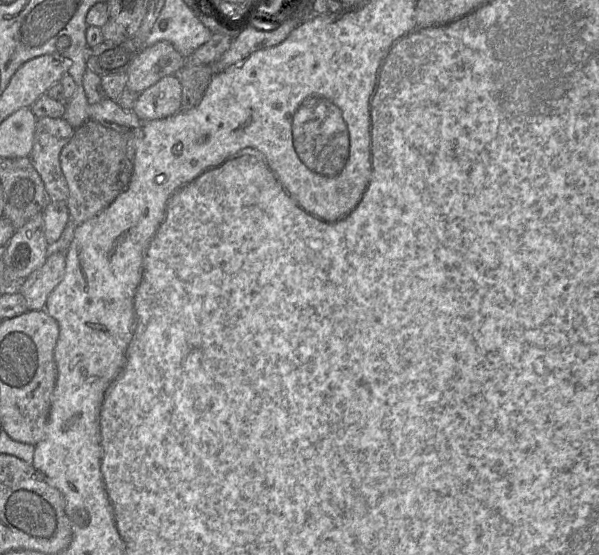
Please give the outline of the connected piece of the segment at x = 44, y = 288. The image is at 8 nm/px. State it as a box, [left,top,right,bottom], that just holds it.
[16,252,66,310]

